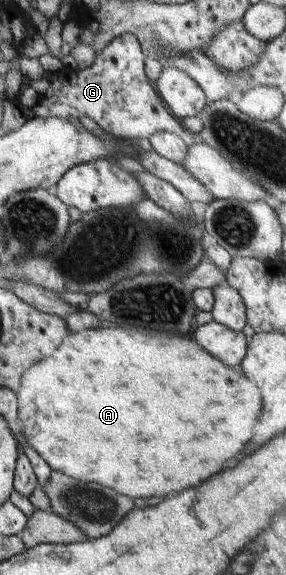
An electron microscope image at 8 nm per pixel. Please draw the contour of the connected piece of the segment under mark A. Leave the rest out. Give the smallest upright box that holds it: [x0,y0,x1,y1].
[17,325,263,497]

